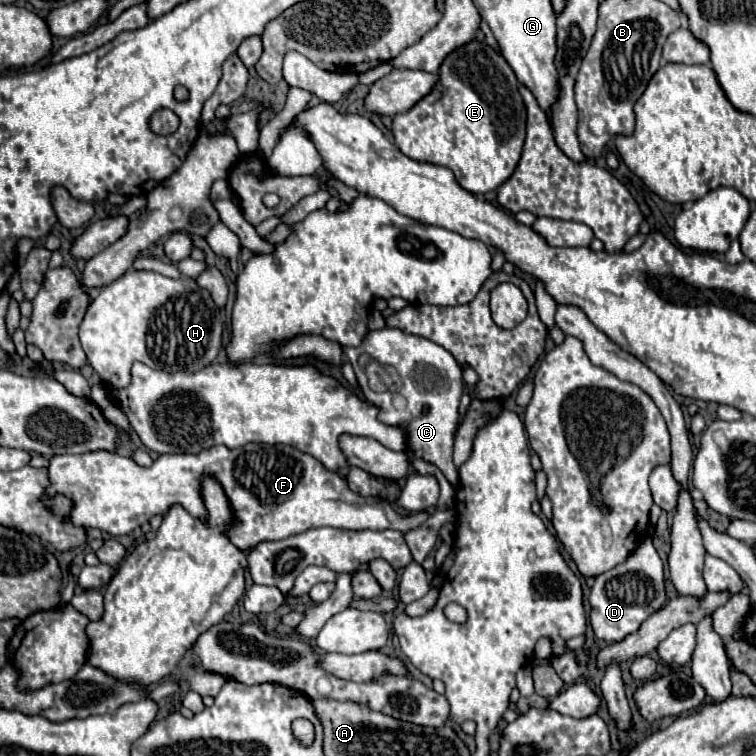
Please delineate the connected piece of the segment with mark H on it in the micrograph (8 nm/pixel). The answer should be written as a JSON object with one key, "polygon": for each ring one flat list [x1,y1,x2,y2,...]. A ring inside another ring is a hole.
{"polygon":[[126,270,124,276,104,286,100,294,90,302,86,316,80,324,80,342,86,352,90,366,100,374,102,382,112,382,112,386,128,386,132,362,144,362,156,370,168,372,192,372,208,366,220,352,222,346,222,320,220,310,214,304,210,292,200,288,192,278,168,278,158,272]]}

